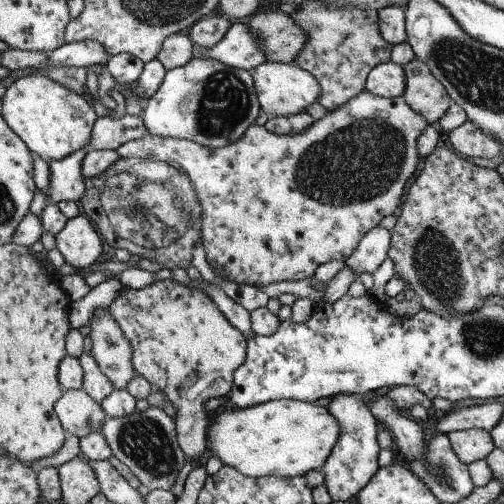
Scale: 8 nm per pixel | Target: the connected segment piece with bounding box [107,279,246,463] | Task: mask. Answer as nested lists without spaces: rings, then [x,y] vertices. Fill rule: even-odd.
[[[172,279],[155,281],[141,289],[123,287],[108,306],[109,316],[117,322],[121,334],[131,347],[131,364],[150,386],[165,394],[175,410],[174,425],[176,441],[189,460],[203,461],[206,457],[205,428],[209,424],[203,402],[209,398],[224,397],[232,385],[232,374],[245,360],[246,340],[243,335],[225,320],[211,298],[198,287],[183,286]]]

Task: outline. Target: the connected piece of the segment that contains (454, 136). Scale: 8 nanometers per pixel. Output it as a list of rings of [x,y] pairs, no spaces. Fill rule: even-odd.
[[[466,119],[448,132],[448,139],[453,148],[467,158],[497,158],[501,156],[501,146],[495,138],[483,134],[471,120]]]

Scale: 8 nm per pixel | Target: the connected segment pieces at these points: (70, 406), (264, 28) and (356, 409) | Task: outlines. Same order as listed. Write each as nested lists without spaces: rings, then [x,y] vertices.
[[[81,388],[62,391],[53,404],[53,412],[65,434],[77,438],[99,431],[107,418],[100,403]]]
[[[280,10],[255,12],[246,24],[257,38],[261,38],[261,50],[265,50],[267,61],[292,63],[305,44],[305,32],[289,14]]]
[[[337,394],[337,396],[329,398],[325,408],[329,411],[329,416],[333,416],[337,420],[337,426],[339,426],[339,438],[329,452],[329,456],[325,458],[321,469],[323,478],[325,478],[325,489],[331,501],[349,502],[380,467],[377,464],[377,456],[380,451],[376,439],[377,424],[369,409],[364,405],[362,397]]]

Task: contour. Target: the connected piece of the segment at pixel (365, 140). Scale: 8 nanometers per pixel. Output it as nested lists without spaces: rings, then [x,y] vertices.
[[[364,90],[351,98],[349,102],[343,104],[343,106],[339,106],[339,108],[332,111],[327,111],[327,114],[321,120],[314,120],[309,128],[305,128],[299,134],[289,136],[271,134],[271,132],[265,130],[264,126],[253,124],[247,127],[247,130],[237,138],[236,142],[229,142],[227,146],[221,146],[221,148],[205,148],[205,146],[199,146],[199,144],[189,140],[145,134],[139,140],[125,142],[125,144],[117,148],[116,153],[121,158],[140,158],[154,161],[165,160],[169,164],[171,162],[177,164],[187,174],[187,178],[189,178],[189,182],[193,186],[195,197],[201,208],[201,230],[199,230],[198,234],[200,235],[200,243],[205,252],[205,259],[209,267],[215,275],[221,276],[225,280],[230,280],[231,282],[235,282],[235,284],[247,284],[256,287],[267,286],[268,284],[281,281],[297,281],[303,280],[303,278],[311,278],[319,264],[329,262],[329,260],[341,260],[343,263],[346,258],[349,258],[349,255],[355,250],[355,246],[357,246],[363,234],[374,226],[377,226],[382,218],[391,214],[393,210],[400,206],[399,202],[403,194],[405,182],[415,172],[417,162],[419,162],[419,154],[415,150],[417,138],[427,125],[425,118],[421,114],[413,112],[405,104],[402,96],[383,98],[372,95]]]

